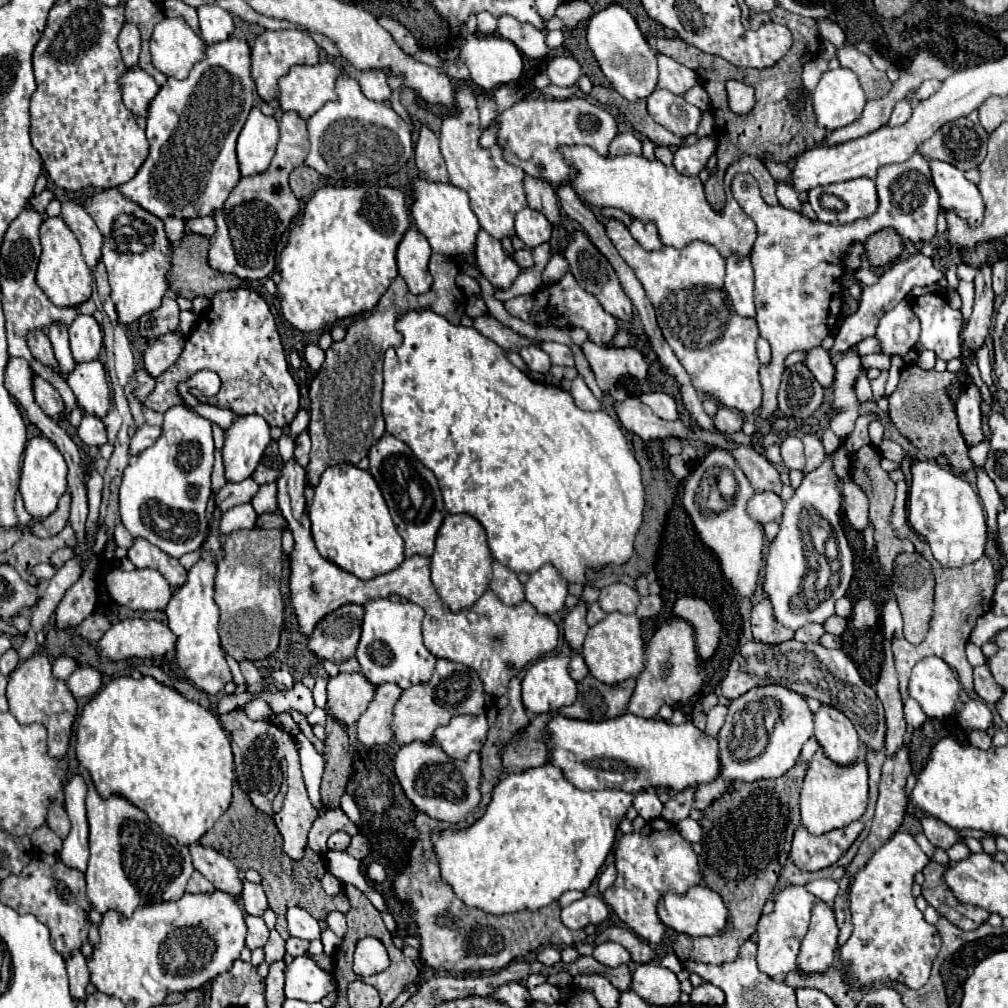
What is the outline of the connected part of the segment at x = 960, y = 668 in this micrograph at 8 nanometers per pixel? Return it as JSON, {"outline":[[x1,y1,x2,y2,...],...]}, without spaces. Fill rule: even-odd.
{"outline":[[896,482,896,500,894,500,894,512,890,516,894,534,898,538,908,538,916,552,922,554,930,564,932,564,932,572,936,578,936,602,934,602,934,618,930,622,930,632,926,636,926,640,918,646,910,644,908,640,894,640,892,642,892,652,894,652,894,660,896,660,896,670,900,676,900,694,902,700,908,698,908,680,910,680,910,672,912,668,926,656,940,656,944,660,950,660,950,668,954,668,958,672,958,678,962,682,962,686,970,692,972,690,972,666,966,660,966,644,968,644,968,636,972,632,972,628,976,626,976,620,986,614,990,610,990,602,992,602,992,594,996,588,996,570,994,564,988,556,982,556,978,562,974,564,966,564,962,568,942,568,932,552,930,546,926,544,926,540,922,540,910,526,908,526,908,518,906,518,906,498,908,498,908,486,906,482]]}

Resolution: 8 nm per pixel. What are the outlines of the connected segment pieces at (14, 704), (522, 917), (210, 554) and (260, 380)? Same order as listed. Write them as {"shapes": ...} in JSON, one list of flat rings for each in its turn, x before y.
{"shapes":[[[34,654,26,662,22,662,8,678,6,698,10,704,10,714,20,724,32,724,40,722,48,730,48,754,52,758,66,756,70,736,72,736,72,724,76,718,76,700,66,688,66,682,60,682,52,676,52,660,44,654]],[[424,812,416,814,414,824,420,836,410,852,408,866,404,866,396,874,392,892,400,902,408,904,414,910,414,920,420,938,420,960,424,966,430,966,434,970,446,970,452,974,482,972,482,970,498,972,518,956,524,956,540,946,564,948,584,940,586,934,582,930,574,932,562,924,558,902,552,902,536,912,524,910,506,916,492,916,478,908,466,906,452,892,452,888,440,880,438,858,430,842,430,834,434,830,444,830,446,824,426,816]],[[214,510,214,520,210,524,210,538,204,546,202,558,192,566,188,572,188,582,172,596,168,606,164,608,168,616,168,628,176,636,176,664,184,672,184,676,202,692,206,694,218,694,230,680,230,668,226,664,224,650,218,640,218,606,214,602,214,574,216,574,216,560,222,552,222,542,218,536,218,520,220,512]],[[234,288,234,290,226,290,226,292,218,292,212,298,210,308,204,310,204,314,198,318,196,328,190,332,190,336,186,338,184,350,180,354,180,358,164,372,156,378,156,388,152,390,152,394,146,398,146,406,156,410,156,412,166,412,170,406,180,404,180,396,176,390,178,382,184,382,188,378,192,378,198,370,214,370,220,380,222,380,222,388,216,396,206,398,200,390,192,388,190,392,204,404,212,404,224,410,232,410,234,414,258,414,262,416,270,426,286,426,296,418,298,412,298,384,288,368,286,362,286,354,280,336,276,332,276,322,274,316,270,314,268,304,264,302,264,298,260,294,256,294,254,290,248,288]]]}

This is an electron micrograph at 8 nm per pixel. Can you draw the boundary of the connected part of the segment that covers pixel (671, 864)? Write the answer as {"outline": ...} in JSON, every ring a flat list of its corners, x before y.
{"outline":[[656,818,644,824,640,832,622,834,614,852,616,864,616,882,602,894,606,904,614,914,630,926,640,938,658,944,666,936,666,926,662,924,656,906,666,892,686,894,688,888,702,882,698,856,692,850,692,844,686,842,674,824,664,818]]}

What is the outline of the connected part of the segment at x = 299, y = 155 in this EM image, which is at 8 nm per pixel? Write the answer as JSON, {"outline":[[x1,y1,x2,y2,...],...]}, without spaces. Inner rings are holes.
{"outline":[[284,112,282,120,280,120,278,150,276,150,276,156,274,156,270,168,264,174,242,178,236,184,236,188,230,192,224,206,212,212,212,218,216,222,216,232,210,236,210,250,208,250,210,268,214,268,216,272,222,272,222,274,234,274,242,280,260,280,260,278,266,278,272,274,272,270,276,266,276,246,278,246,282,234,286,232,290,220,300,212,298,198,292,194,292,190,288,186,288,174,296,166,304,164,304,160,308,156,308,148,310,148,310,142,308,142,306,122,296,112]]}

